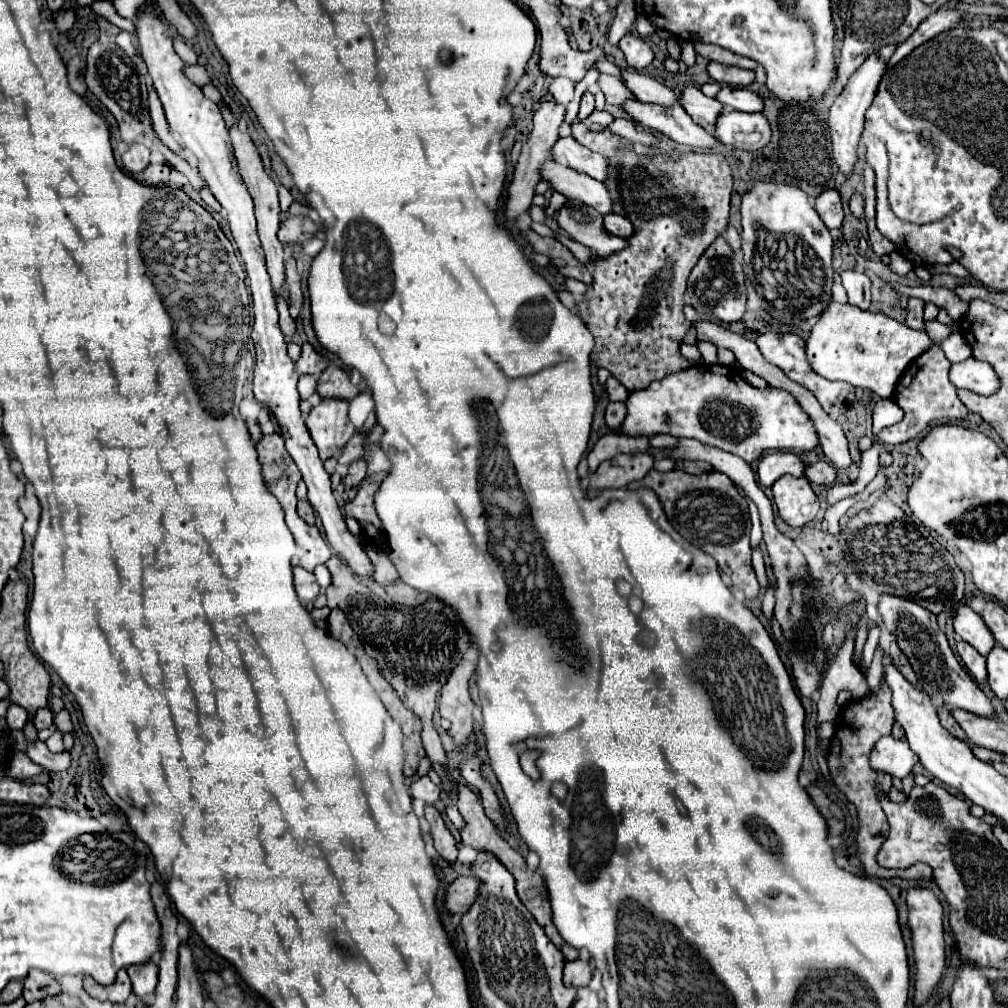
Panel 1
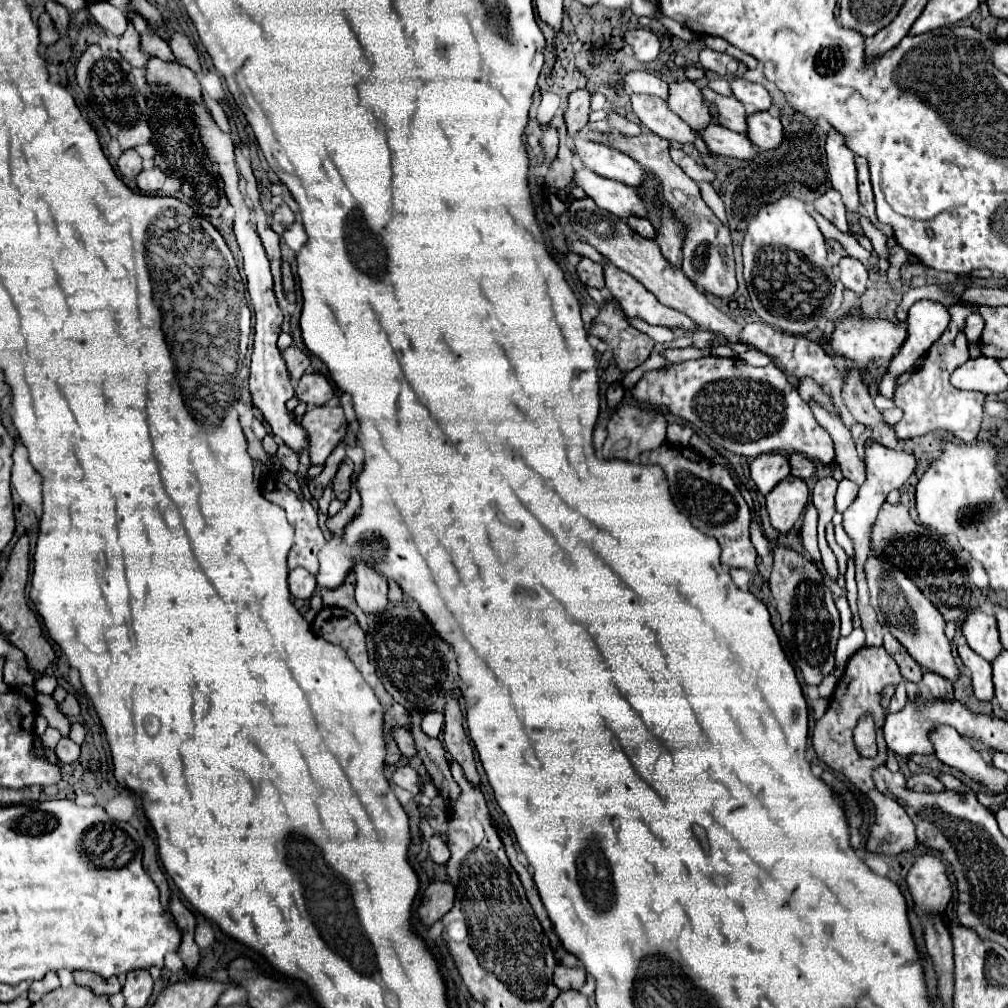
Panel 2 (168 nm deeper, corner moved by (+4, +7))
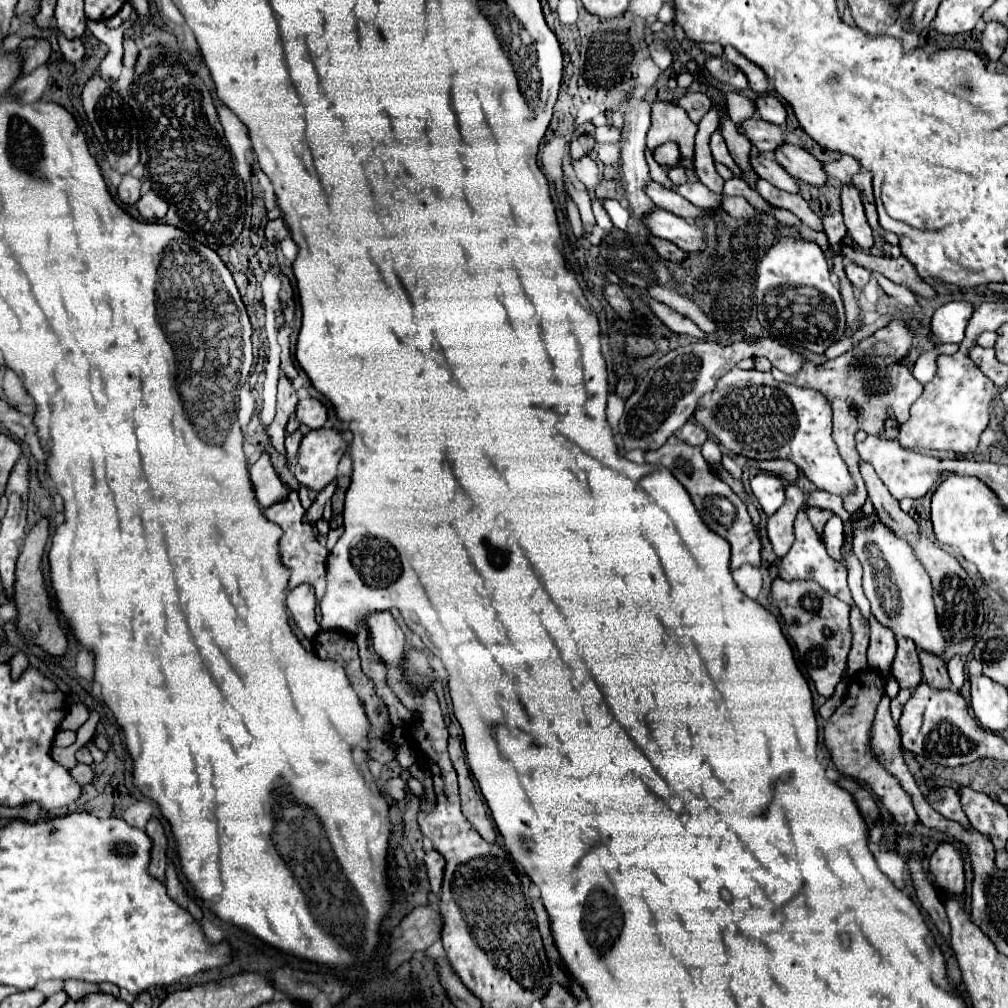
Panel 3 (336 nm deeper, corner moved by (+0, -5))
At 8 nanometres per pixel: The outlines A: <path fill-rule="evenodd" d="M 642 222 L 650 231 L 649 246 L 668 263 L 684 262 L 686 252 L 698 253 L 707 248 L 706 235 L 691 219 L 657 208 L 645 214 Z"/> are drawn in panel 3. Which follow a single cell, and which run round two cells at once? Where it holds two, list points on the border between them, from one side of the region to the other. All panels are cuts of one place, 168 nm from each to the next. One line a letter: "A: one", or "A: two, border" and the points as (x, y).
A: two, border (650, 235), (653, 234), (660, 238), (665, 238), (685, 252)

